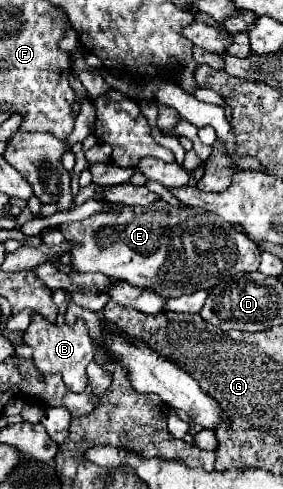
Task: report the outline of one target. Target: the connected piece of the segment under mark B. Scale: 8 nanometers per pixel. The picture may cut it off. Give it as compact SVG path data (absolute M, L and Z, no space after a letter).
M33 313L31 325L23 333L23 341L33 347L33 361L41 373L59 373L63 383L73 391L81 393L87 385L85 367L93 361L93 341L89 333L85 333L85 325L77 321L77 325L55 325L45 321L39 313Z

